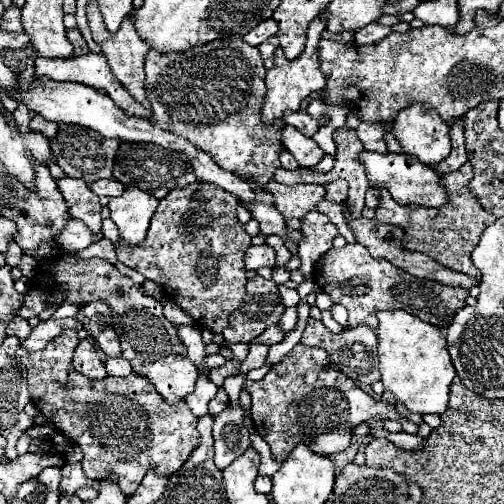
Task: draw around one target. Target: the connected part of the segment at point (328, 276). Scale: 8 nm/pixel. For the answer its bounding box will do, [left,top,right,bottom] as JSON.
[314,243,468,329]

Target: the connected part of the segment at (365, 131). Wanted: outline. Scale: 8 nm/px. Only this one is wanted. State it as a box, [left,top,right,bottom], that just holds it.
[356,121,392,153]

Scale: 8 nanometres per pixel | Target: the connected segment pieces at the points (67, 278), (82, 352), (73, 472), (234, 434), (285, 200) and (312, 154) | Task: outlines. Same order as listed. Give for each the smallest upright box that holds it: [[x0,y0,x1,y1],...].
[[18,253,198,403],[72,339,106,379],[60,463,100,495],[212,375,250,469],[270,181,324,219],[282,125,326,167]]

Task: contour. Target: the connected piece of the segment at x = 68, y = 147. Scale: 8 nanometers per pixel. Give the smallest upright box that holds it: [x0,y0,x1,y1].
[50,123,120,185]

